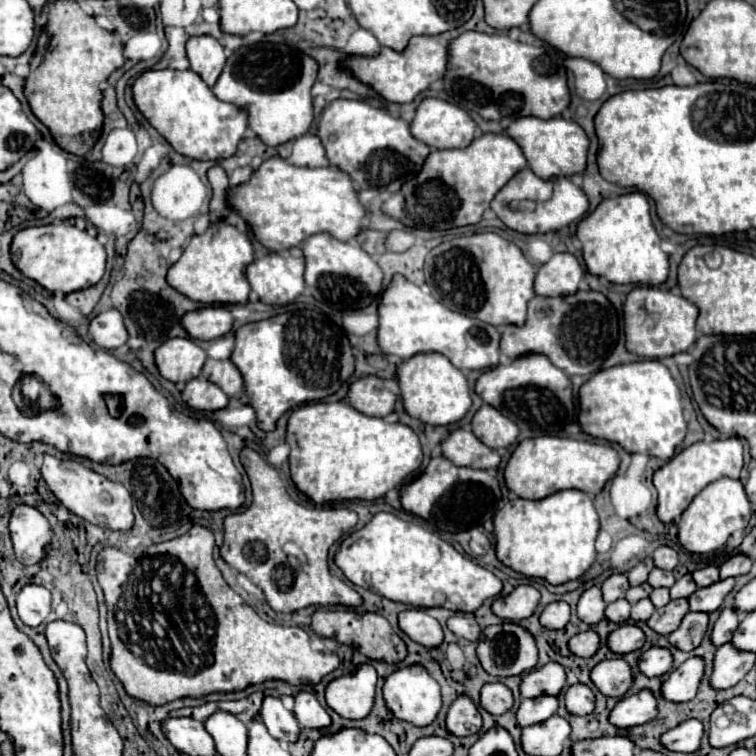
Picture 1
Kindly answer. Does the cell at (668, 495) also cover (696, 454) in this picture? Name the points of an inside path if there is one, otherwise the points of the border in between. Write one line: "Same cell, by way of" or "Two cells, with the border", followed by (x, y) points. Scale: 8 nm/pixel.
Same cell, by way of (676, 473)

